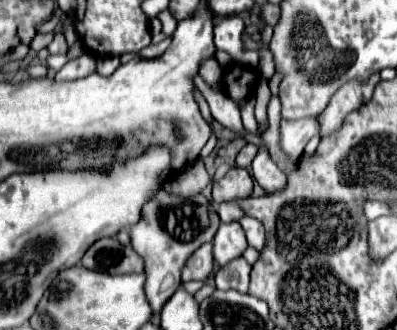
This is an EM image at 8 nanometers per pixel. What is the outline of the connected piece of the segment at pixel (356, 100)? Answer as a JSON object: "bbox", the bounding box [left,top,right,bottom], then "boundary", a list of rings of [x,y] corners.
{"bbox":[318,74,380,138],"boundary":[[[374,74],[368,82],[348,82],[344,84],[330,100],[330,104],[326,106],[326,110],[320,114],[318,124],[320,124],[320,138],[322,136],[330,136],[334,134],[342,124],[344,118],[354,112],[356,108],[360,108],[362,104],[366,104],[372,94],[376,84],[380,82],[380,74]]]}

